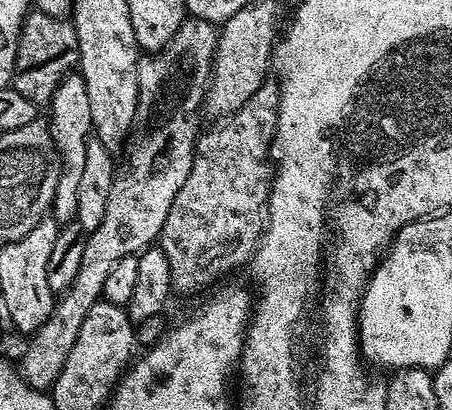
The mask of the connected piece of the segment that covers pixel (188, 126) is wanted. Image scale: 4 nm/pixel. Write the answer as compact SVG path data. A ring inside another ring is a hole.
M187 16L163 49L139 56L134 125L124 146L126 158L123 161L121 158L114 174L112 191L108 191L104 219L100 227L89 230L76 279L55 300L49 319L35 333L29 334L27 341L30 342L22 353L20 372L32 388L53 390L64 367L64 359L68 359L68 351L72 351L76 335L80 335L84 315L88 315L102 297L108 271L112 271L120 259L151 248L161 238L164 219L168 219L168 207L172 207L176 191L184 187L184 179L188 179L188 171L192 171L194 147L200 136L198 112L201 114L204 109L218 36L215 22Z

